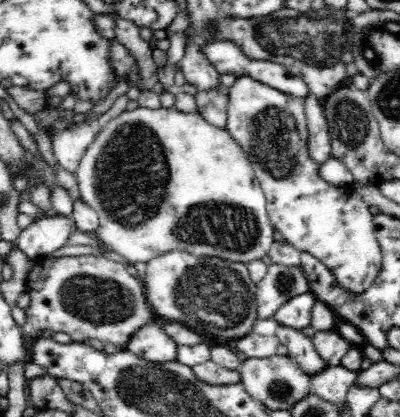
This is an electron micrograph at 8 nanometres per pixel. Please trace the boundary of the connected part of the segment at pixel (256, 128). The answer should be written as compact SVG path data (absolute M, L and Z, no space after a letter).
M246 75L240 76L236 82L229 88L229 103L227 107L227 123L226 130L228 134L239 144L246 153L251 166L254 168L254 173L260 185L262 186L264 195L267 199L267 212L272 225L276 231L281 232L287 243L291 244L295 249L307 252L314 255L327 269L334 275L337 284L341 288L349 292L359 294L366 291L377 279L378 273L382 267L382 251L378 239L374 233L374 216L369 211L368 204L363 200L363 197L352 189L350 186L336 187L333 183L326 181L321 176L322 164L318 163L312 156L309 148L309 128L307 127L306 113L304 112L304 98L298 98L294 95L283 94L282 91L277 91L273 87L269 87L265 83L261 83L255 79L251 79Z

